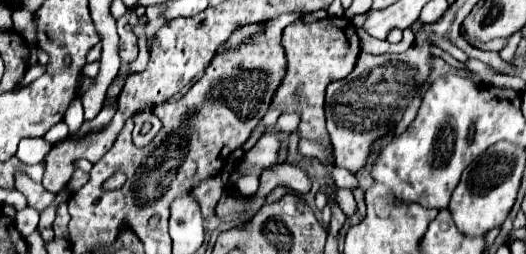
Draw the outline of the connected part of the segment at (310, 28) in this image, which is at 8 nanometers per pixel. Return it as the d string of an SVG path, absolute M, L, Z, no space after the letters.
M326 17L314 23L296 21L284 29L282 47L286 53L286 75L270 103L270 109L280 109L282 113L298 113L300 137L318 141L324 145L324 151L328 153L328 163L324 163L324 171L326 171L324 177L326 177L326 185L332 189L336 187L330 175L330 169L334 167L334 157L332 157L332 143L330 143L330 137L326 131L326 119L324 119L324 91L330 81L344 79L354 69L356 59L360 55L360 39L356 29L352 27L352 39L348 39L344 31L348 23L350 21L344 17Z

